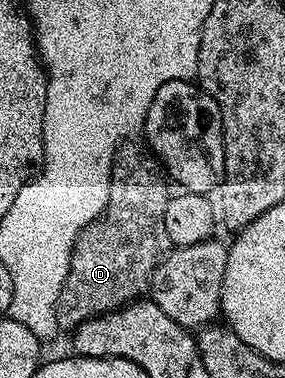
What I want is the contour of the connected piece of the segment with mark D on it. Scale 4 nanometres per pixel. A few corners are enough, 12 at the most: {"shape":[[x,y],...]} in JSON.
{"shape":[[141,142],[118,148],[105,213],[58,298],[81,328],[149,292],[172,197]]}

